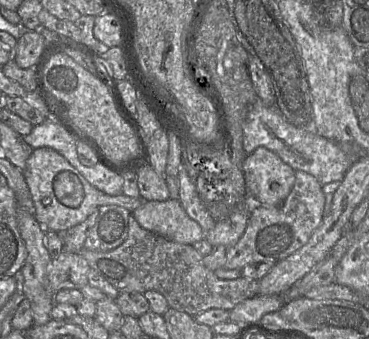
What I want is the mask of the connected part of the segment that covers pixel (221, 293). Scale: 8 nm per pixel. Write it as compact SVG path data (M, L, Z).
M133 215L128 219L128 235L126 240L117 248L101 252L85 249L78 252L88 263L90 268L99 273L119 293L138 292L149 290L163 295L170 308L196 316L209 309L232 310L236 305L246 299L259 295L260 280L240 277L225 280L218 278L215 273L205 267L203 256L189 244L180 244L143 229Z

